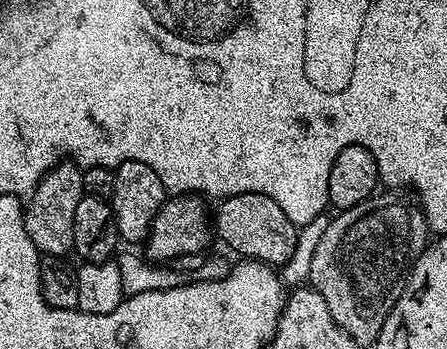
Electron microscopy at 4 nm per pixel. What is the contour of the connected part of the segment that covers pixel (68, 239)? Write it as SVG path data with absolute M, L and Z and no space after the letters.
M60 161L39 180L24 207L25 230L36 249L48 256L68 255L74 249L73 217L77 212L77 202L84 196L82 169L72 161Z

